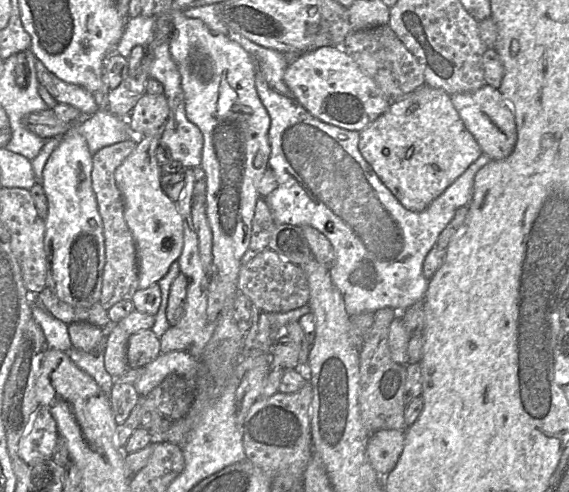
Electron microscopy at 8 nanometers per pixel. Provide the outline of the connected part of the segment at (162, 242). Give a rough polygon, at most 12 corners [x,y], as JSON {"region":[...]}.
{"region":[[138,138],[115,170],[136,244],[139,289],[183,250],[183,219],[161,188],[156,149]]}

